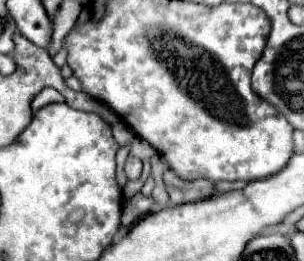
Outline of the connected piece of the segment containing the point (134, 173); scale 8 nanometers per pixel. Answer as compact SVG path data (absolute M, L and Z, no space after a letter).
M128 156L126 160L126 176L128 180L136 180L142 172L142 162L136 158L136 156Z

